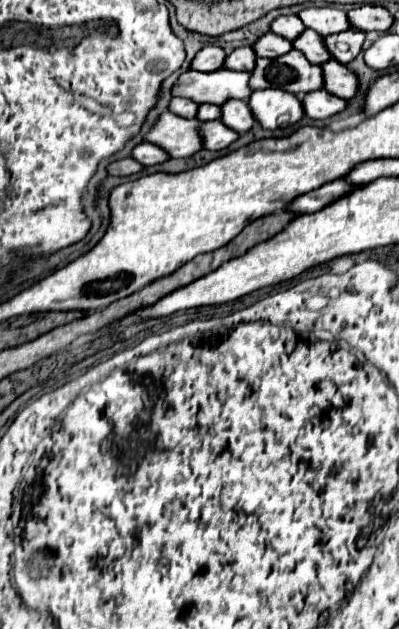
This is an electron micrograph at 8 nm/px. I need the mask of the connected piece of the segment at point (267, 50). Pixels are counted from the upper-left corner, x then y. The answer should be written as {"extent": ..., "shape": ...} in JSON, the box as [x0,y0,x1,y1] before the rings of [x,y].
{"extent":[253,33,293,57],"shape":[[[267,33],[253,47],[257,57],[281,57],[283,53],[293,49],[293,43],[289,39],[283,39],[277,33]]]}

